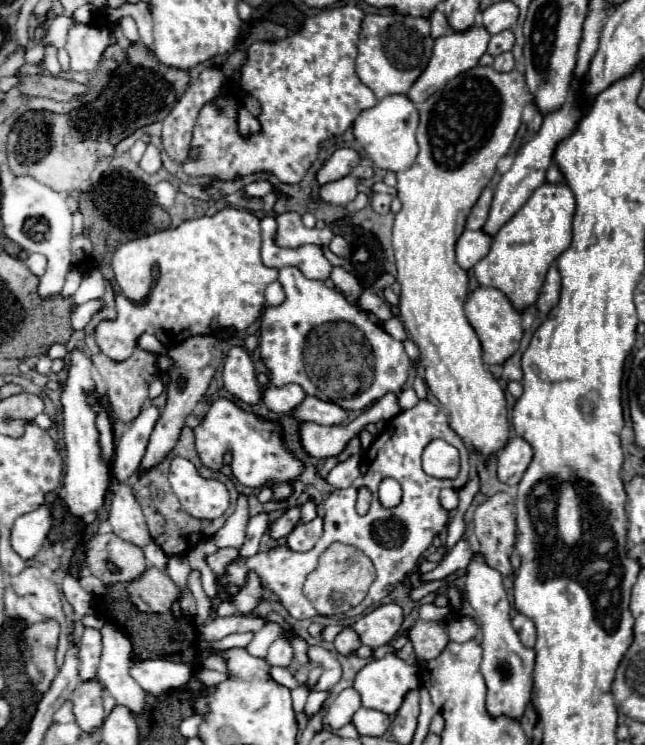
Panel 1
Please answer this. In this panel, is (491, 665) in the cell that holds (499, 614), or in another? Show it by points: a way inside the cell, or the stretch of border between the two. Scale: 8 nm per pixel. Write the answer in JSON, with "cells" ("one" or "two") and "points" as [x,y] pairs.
{"cells":"one","points":[[492,640]]}

